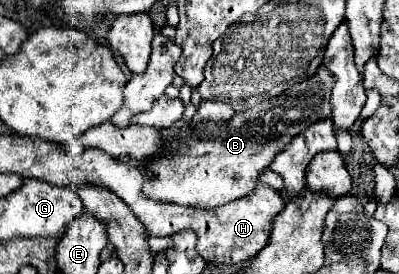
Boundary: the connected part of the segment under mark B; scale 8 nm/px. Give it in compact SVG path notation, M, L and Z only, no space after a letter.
M321 65L315 75L293 85L289 91L283 91L277 99L235 113L229 121L203 121L193 125L179 119L161 133L165 137L165 149L155 157L153 165L147 165L157 173L157 179L143 185L145 195L157 201L193 207L217 207L245 197L253 191L259 171L269 167L273 157L283 151L293 135L315 121L331 117L333 85L333 73L327 65Z

